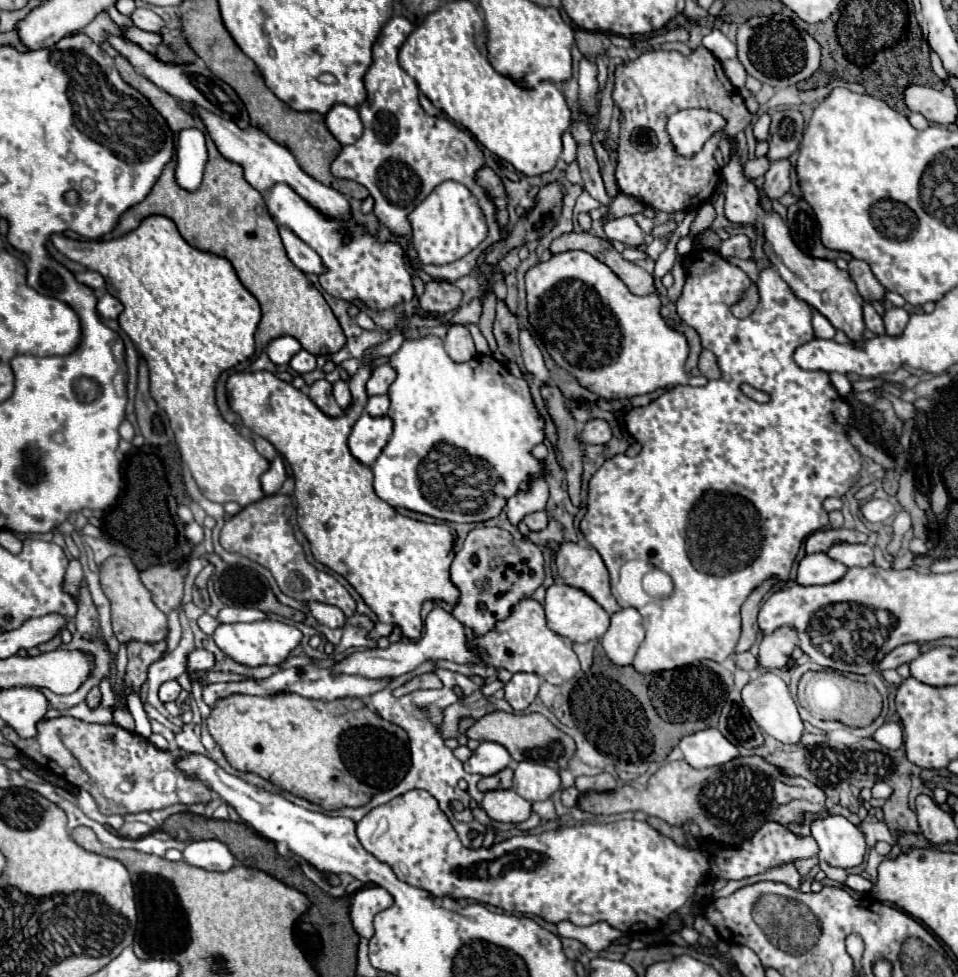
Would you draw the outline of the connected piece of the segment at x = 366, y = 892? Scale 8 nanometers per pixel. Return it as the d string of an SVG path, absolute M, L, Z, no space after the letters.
M379 886L361 888L353 896L351 904L351 920L359 936L371 938L373 936L373 918L377 912L389 908L393 904L393 896Z

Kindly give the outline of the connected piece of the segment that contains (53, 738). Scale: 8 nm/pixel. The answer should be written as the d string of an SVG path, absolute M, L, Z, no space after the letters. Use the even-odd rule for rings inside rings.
M71 716L41 720L37 730L39 734L29 740L21 740L9 726L5 726L1 732L15 748L19 748L39 766L67 778L67 782L71 784L79 784L79 788L89 790L103 814L133 814L141 810L151 812L177 802L205 804L211 800L211 790L201 780L187 776L175 766L177 760L181 760L183 756L183 752L177 748L159 750L149 740L137 736L135 732L127 732L115 724L87 724ZM125 780L133 780L131 792L119 790Z

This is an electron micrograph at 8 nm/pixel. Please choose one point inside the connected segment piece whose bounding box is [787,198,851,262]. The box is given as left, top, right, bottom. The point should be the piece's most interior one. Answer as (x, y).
(801, 219)

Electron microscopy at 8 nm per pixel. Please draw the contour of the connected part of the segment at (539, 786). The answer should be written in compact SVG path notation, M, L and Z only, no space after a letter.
M519 762L515 768L513 790L529 802L551 798L551 794L557 792L559 786L561 786L559 772L545 764Z

